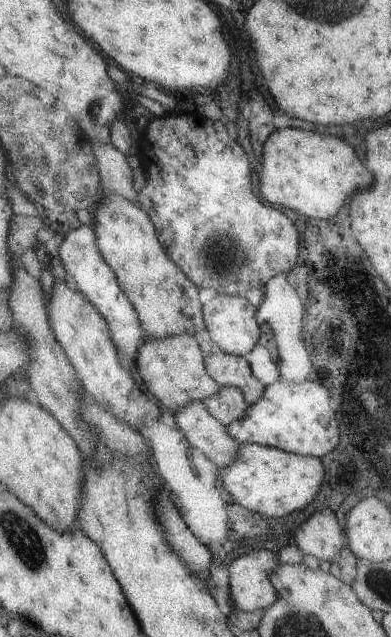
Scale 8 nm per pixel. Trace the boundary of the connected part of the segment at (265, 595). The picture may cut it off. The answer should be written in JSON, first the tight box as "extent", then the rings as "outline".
{"extent":[229,549,282,612],"outline":[[[266,549],[252,551],[230,563],[229,587],[236,608],[247,612],[266,610],[278,599],[271,573],[282,563],[275,554]]]}

